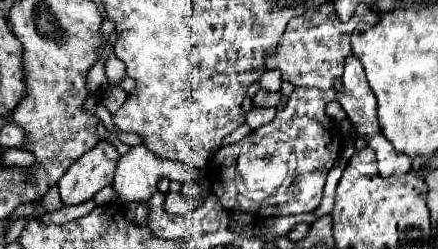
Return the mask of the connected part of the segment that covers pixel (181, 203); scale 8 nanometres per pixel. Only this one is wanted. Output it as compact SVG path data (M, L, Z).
M168 193L167 199L165 199L165 211L167 213L177 213L177 215L189 215L195 201L189 201L185 199L180 193Z

